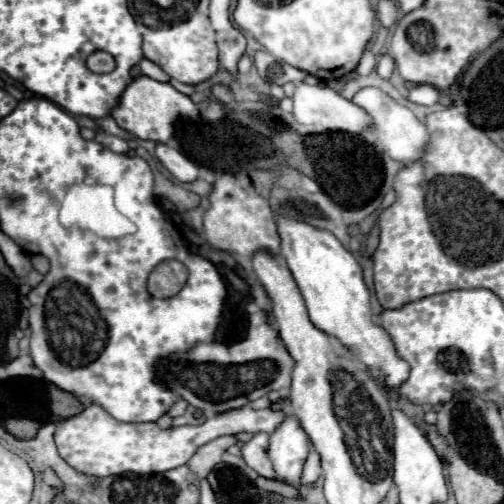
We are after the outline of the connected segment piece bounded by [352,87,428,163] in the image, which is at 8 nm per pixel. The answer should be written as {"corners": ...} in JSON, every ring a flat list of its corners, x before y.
{"corners":[[364,87,364,89,360,89,354,95,352,103,356,103,358,107,362,107,370,115,372,127,368,131,386,147,386,153,392,159,396,159,400,163,412,163,412,161,416,161,416,157,420,157,420,153,424,153,424,145,428,143,428,131,414,117,414,113,410,109,406,109,400,103,396,103,382,89,378,89,378,87]]}

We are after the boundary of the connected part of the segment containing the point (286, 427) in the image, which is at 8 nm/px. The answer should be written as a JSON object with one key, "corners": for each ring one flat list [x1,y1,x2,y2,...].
{"corners":[[288,415,282,425,270,435,268,459,274,465,276,477,292,487,300,487,300,475,310,451,310,441,296,417]]}

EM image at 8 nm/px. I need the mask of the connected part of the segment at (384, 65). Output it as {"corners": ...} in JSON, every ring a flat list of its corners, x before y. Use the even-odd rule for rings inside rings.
{"corners":[[382,55,382,57,378,59,376,73,378,73,382,79,390,79,392,71,394,71,394,61,392,61,392,57,390,57,390,55]]}

